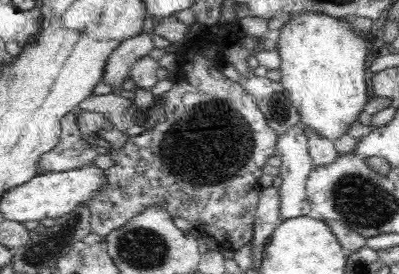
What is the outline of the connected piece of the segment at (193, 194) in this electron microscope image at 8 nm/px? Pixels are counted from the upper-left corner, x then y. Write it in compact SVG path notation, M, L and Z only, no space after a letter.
M193 50L187 58L189 60L180 59L178 63L173 87L159 96L159 99L165 100L164 122L159 122L152 130L130 137L121 148L109 153L115 165L104 170L106 182L88 203L90 230L105 237L147 208L161 205L173 219L181 217L200 233L206 232L215 238L220 249L240 250L253 238L258 197L263 191L253 173L278 154L279 136L269 127L254 96L243 85L227 79L211 61L195 58Z

